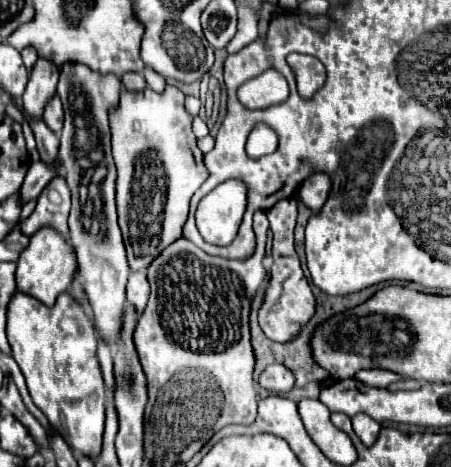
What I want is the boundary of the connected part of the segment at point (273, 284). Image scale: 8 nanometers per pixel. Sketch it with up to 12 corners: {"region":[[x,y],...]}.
{"region":[[297,198],[267,210],[273,266],[259,310],[267,338],[291,342],[315,314],[293,244]]}

